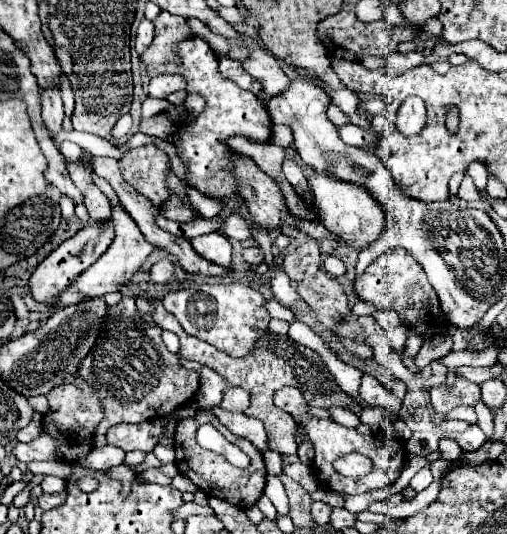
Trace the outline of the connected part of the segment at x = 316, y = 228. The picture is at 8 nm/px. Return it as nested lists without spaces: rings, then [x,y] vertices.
[[[235,153],[237,155],[237,181],[241,183],[241,197],[245,199],[245,205],[249,207],[249,215],[251,215],[251,221],[261,225],[261,227],[289,227],[289,225],[295,225],[297,229],[303,229],[307,235],[315,237],[317,241],[323,241],[323,239],[331,239],[331,233],[319,223],[319,221],[303,221],[303,219],[291,219],[291,213],[287,211],[287,205],[285,205],[285,197],[281,195],[281,189],[277,187],[277,183],[267,177],[251,157],[247,155],[241,155],[241,153]]]

